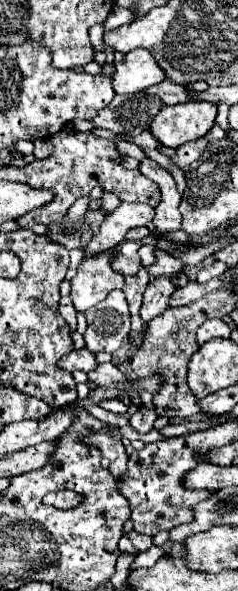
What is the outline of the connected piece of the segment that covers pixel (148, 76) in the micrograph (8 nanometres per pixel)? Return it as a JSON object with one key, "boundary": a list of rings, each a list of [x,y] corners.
{"boundary":[[[134,49],[124,55],[120,63],[114,63],[114,91],[128,95],[144,91],[160,81],[164,81],[164,71],[158,67],[156,59],[146,49]]]}

